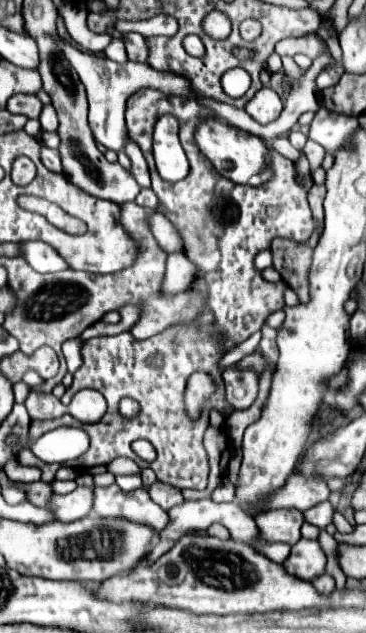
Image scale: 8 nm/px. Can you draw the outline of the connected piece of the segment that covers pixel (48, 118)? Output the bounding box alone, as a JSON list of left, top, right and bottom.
[39,106,59,132]

